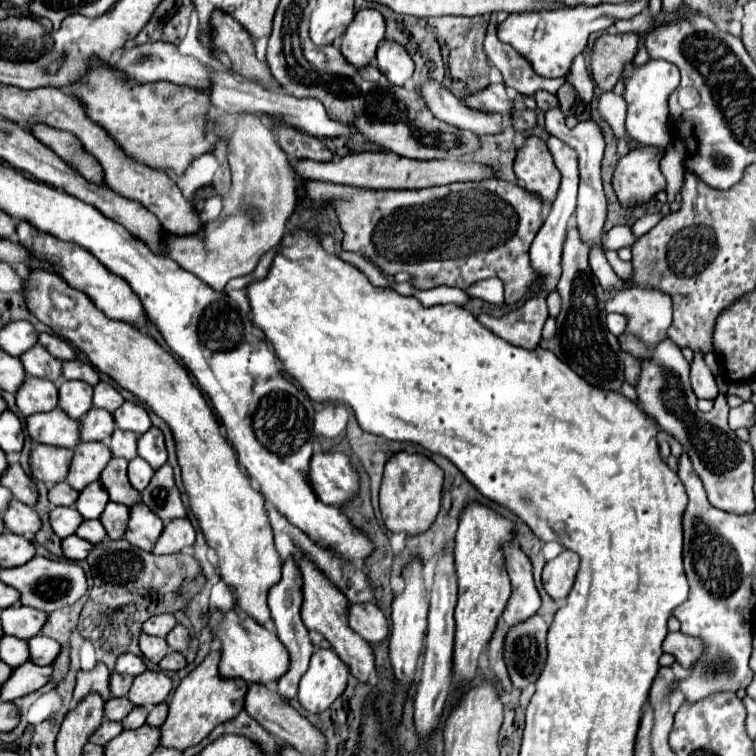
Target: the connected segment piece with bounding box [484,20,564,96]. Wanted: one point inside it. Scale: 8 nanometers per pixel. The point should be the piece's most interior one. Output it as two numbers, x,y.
518,74

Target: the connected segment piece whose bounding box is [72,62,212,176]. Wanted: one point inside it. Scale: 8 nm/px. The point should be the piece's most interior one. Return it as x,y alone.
162,124

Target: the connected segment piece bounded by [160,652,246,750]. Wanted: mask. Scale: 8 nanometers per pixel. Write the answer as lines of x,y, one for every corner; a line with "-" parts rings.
210,652
200,666
196,666
176,688
168,702
168,718
160,726
160,746
186,750
202,742
218,724
232,720
244,704
246,682
242,678
224,678
218,672
218,652

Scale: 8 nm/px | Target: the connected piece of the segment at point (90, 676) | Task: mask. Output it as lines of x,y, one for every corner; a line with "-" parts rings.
98,662
92,670
80,670
76,678
76,688
74,688
74,702
80,702
90,692
98,692
102,694
104,700
108,700
110,698
108,678
110,678
110,672
102,662

